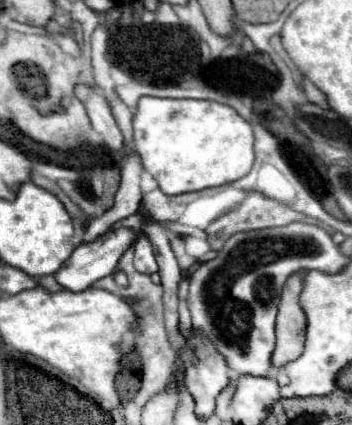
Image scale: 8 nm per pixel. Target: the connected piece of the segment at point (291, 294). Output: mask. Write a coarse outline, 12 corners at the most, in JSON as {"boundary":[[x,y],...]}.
{"boundary":[[303,275],[283,287],[277,315],[273,365],[295,361],[303,353],[307,317],[299,307]]}

